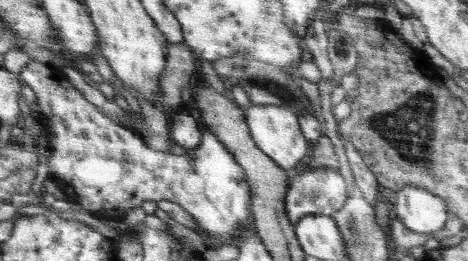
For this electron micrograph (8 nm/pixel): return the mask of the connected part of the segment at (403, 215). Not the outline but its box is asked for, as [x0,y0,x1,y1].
[393,185,449,234]

